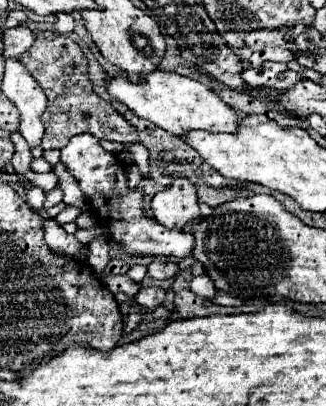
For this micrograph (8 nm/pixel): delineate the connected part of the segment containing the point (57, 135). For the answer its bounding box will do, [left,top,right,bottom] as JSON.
[20,31,138,149]

